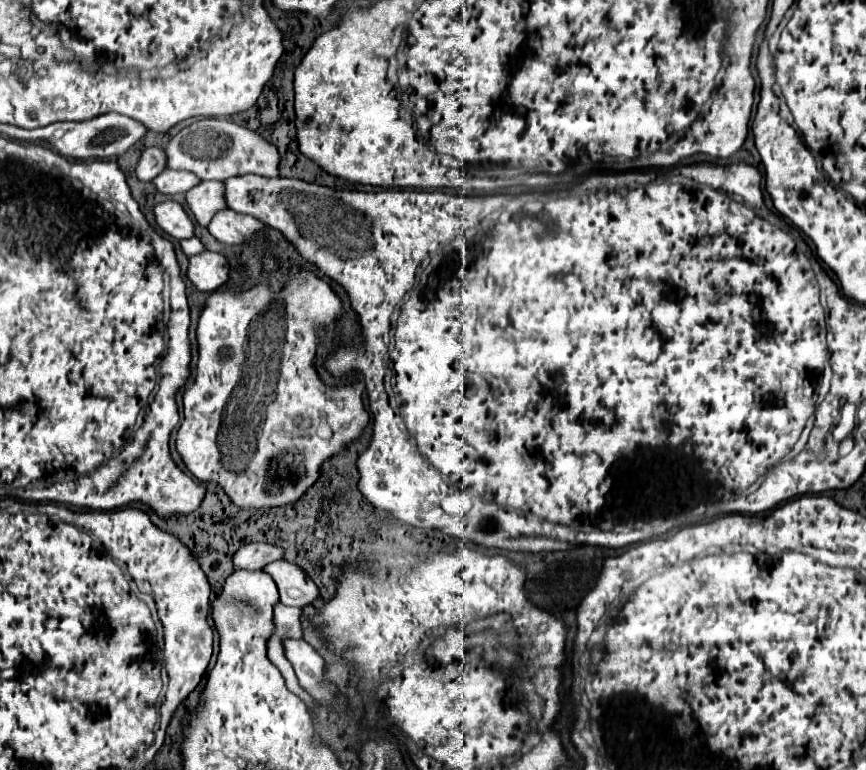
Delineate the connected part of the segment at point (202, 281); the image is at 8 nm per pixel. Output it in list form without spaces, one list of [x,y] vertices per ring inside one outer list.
[[[208,250],[190,256],[186,276],[198,290],[214,292],[228,280],[226,258],[218,252],[208,252]]]

